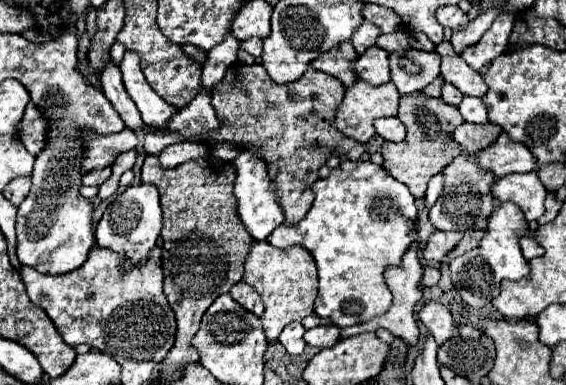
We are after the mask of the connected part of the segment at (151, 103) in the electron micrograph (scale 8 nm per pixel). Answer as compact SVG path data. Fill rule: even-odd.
M126 51L124 59L120 63L120 71L122 71L122 83L124 83L130 99L140 109L142 119L148 127L162 127L166 123L166 119L170 119L174 113L178 113L178 109L174 109L166 101L158 99L158 95L150 89L150 85L146 83L144 75L140 71L140 59L134 51Z

